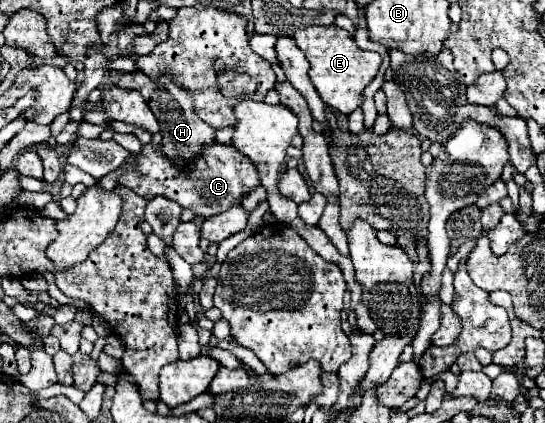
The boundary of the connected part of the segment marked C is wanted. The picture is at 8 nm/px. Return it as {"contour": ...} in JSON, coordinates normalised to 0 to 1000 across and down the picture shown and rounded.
{"contour":[[[264,343],[261,357],[246,371],[253,381],[250,395],[242,395],[239,381],[220,390],[220,437],[231,437],[264,470],[305,466],[323,475],[330,489],[356,499],[356,508],[367,518],[411,504],[415,494],[437,485],[444,466],[477,437],[477,418],[466,390],[459,390],[459,381],[451,381],[451,371],[444,371],[426,343],[374,343],[345,400],[323,400],[319,385],[297,362],[294,343]]]}

